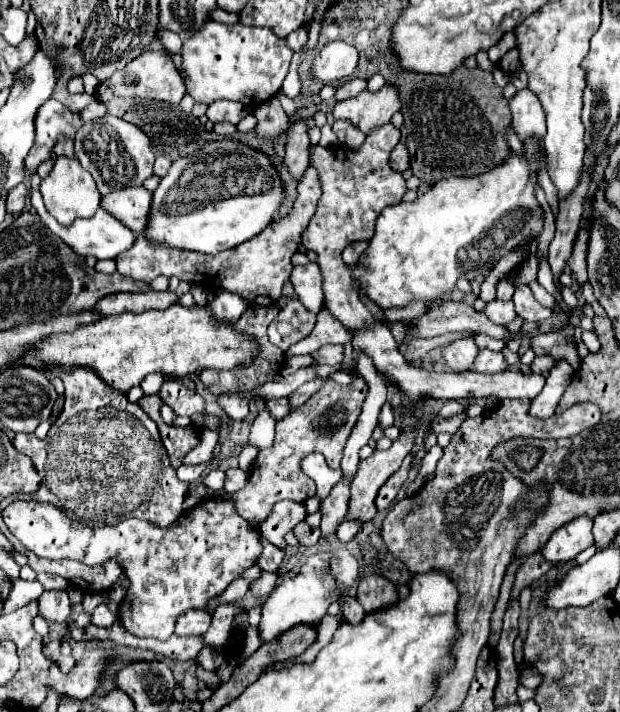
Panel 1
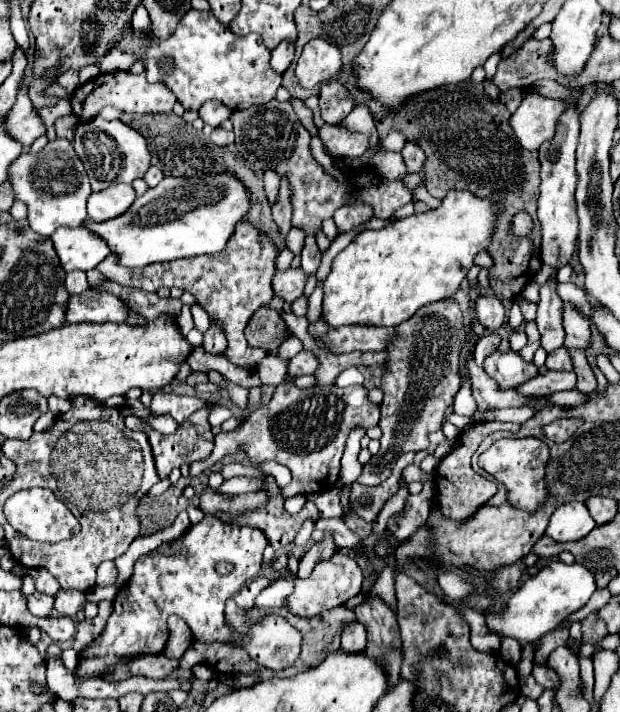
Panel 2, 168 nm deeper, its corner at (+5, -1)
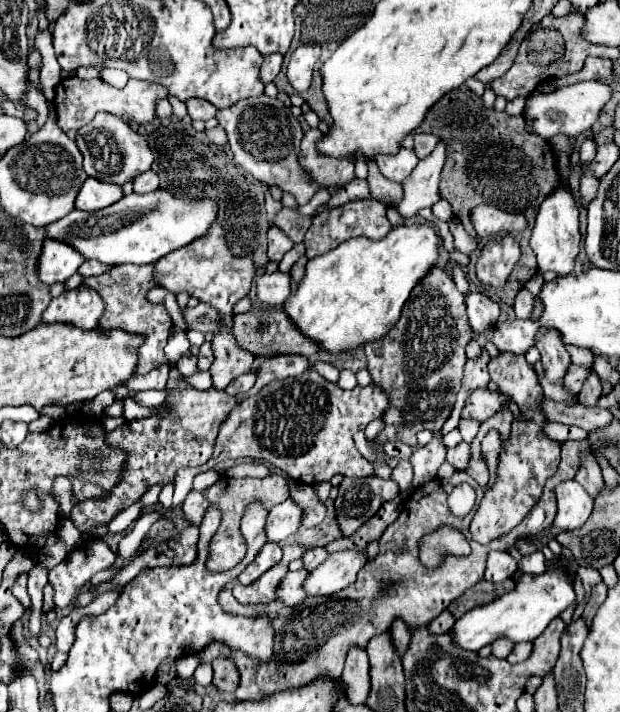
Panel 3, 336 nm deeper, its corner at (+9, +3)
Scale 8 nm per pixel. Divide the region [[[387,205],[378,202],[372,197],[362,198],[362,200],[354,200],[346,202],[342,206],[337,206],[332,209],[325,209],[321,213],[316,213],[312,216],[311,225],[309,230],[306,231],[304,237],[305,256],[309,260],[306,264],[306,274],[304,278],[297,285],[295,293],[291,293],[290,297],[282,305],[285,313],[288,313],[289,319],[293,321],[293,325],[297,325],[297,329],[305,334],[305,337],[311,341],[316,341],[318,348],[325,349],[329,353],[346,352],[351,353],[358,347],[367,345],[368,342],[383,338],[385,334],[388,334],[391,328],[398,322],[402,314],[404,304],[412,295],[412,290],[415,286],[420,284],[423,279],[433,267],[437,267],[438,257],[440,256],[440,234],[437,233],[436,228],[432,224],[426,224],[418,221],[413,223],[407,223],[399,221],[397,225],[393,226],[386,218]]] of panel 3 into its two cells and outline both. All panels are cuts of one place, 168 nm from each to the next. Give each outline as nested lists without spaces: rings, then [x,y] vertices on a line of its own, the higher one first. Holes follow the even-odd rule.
[[[372,197],[346,202],[342,206],[325,209],[312,216],[309,230],[304,237],[305,256],[310,261],[312,258],[329,253],[343,242],[351,241],[354,237],[365,237],[371,240],[384,238],[392,229],[392,224],[386,218],[387,205],[378,202]]]
[[[399,221],[389,230],[384,238],[371,240],[365,237],[354,237],[337,246],[329,253],[312,258],[306,264],[306,274],[297,285],[295,293],[282,305],[285,313],[297,329],[311,341],[316,341],[318,348],[329,353],[351,353],[368,342],[383,338],[398,322],[404,304],[412,295],[412,290],[420,284],[433,267],[437,267],[440,256],[440,234],[432,224],[418,221],[407,223]]]

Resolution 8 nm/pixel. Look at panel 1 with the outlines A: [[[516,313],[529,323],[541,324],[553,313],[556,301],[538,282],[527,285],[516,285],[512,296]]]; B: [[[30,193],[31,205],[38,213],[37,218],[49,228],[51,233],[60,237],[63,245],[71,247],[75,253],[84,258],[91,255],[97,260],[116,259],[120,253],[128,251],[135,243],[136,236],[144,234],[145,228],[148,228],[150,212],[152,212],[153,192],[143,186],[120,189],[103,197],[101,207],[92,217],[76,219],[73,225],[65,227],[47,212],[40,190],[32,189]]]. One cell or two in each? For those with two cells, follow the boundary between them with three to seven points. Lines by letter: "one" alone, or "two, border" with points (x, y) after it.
A: two, border (529, 286), (534, 298), (552, 310)
B: two, border (101, 207), (106, 208), (137, 234)

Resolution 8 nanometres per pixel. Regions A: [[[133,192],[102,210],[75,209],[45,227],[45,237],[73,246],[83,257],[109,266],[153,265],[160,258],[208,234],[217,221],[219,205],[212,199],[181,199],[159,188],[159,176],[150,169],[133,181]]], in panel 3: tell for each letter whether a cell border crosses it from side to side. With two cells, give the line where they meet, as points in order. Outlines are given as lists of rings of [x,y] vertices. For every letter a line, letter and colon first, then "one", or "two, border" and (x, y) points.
A: two, border (158, 188), (144, 193), (133, 192)

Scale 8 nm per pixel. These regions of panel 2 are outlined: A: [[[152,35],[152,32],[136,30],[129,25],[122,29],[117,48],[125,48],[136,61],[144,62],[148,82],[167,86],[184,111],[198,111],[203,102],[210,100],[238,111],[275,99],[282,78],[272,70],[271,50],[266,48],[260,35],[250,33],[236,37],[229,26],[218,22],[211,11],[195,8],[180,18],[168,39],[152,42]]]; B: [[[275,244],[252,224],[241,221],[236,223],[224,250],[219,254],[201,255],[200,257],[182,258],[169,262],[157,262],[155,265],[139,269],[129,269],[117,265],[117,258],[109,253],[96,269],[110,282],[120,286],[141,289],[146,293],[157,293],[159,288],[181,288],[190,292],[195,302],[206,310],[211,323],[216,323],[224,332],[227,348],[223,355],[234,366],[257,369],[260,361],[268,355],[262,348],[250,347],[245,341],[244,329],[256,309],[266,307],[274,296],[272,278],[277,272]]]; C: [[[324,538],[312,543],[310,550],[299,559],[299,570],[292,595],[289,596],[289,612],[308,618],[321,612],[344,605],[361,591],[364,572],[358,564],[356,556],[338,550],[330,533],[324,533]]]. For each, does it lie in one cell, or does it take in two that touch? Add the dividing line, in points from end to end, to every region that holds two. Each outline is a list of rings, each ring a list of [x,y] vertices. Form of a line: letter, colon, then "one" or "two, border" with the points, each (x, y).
A: one
B: one
C: two, border (338, 550), (327, 559), (320, 561), (306, 577), (297, 578)

